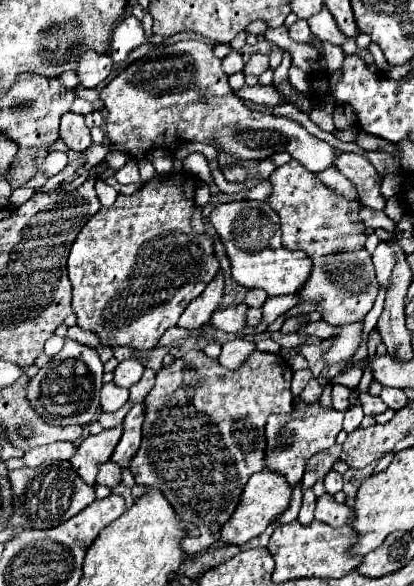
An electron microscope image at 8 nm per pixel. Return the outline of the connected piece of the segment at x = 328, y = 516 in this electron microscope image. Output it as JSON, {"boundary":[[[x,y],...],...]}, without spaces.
{"boundary":[[[323,494],[317,498],[317,508],[315,508],[315,520],[325,522],[329,526],[343,526],[351,524],[351,508],[347,504],[337,504],[331,494]]]}

